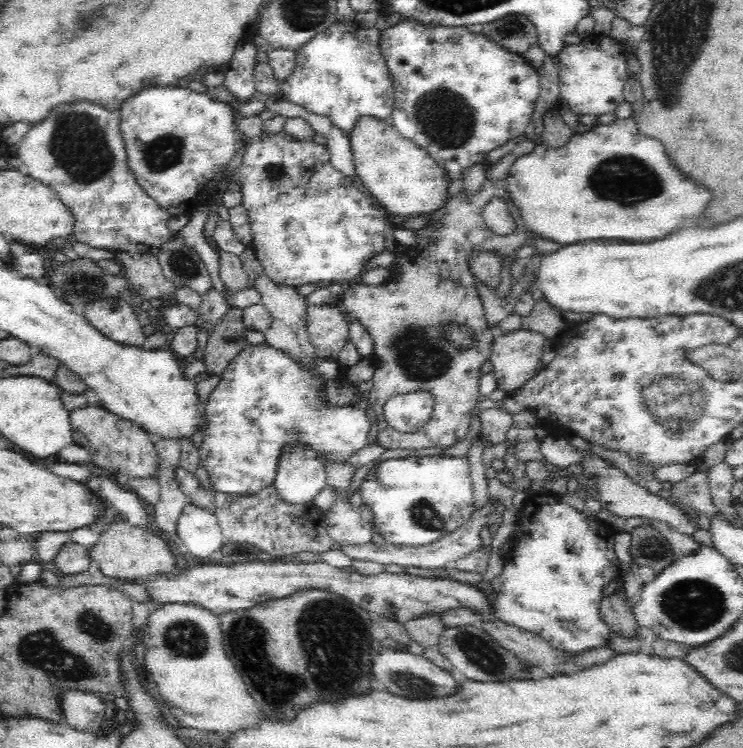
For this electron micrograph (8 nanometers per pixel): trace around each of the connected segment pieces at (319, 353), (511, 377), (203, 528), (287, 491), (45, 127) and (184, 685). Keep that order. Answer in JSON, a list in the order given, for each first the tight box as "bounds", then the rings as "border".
[{"bounds":[305,301,349,360],"border":[[[305,301],[305,329],[317,357],[333,360],[349,338],[346,314],[332,303]]]},{"bounds":[489,328,548,391],"border":[[[522,328],[512,332],[495,333],[489,360],[493,366],[492,371],[498,388],[506,391],[515,391],[536,376],[538,370],[543,368],[541,358],[544,352],[544,344],[548,341],[542,333]]]},{"bounds":[176,502,227,558],"border":[[[190,502],[177,518],[176,532],[188,552],[196,558],[208,558],[227,542],[215,515]]]},{"bounds":[273,446,327,505],"border":[[[305,446],[286,447],[282,450],[282,455],[273,483],[281,500],[292,505],[304,505],[314,501],[316,494],[320,494],[320,491],[327,485],[325,464],[318,459],[312,449],[305,448]]]},{"bounds":[17,102,172,252],"border":[[[88,102],[56,106],[56,110],[52,110],[44,122],[32,125],[24,140],[18,144],[17,156],[22,161],[19,171],[58,194],[58,201],[69,210],[73,218],[72,237],[79,242],[112,252],[155,251],[172,236],[166,225],[171,216],[140,186],[134,171],[130,169],[118,112],[108,112],[105,108],[100,110],[100,106],[92,106]]]},{"bounds":[142,604,258,732],"border":[[[166,604],[151,611],[147,624],[144,624],[142,634],[144,651],[143,668],[148,670],[160,700],[154,700],[168,708],[178,708],[180,712],[188,712],[204,720],[200,730],[220,732],[220,730],[236,730],[236,726],[252,726],[256,722],[258,706],[248,693],[240,673],[228,658],[223,647],[223,634],[218,616],[210,614],[203,608],[186,604]]]}]

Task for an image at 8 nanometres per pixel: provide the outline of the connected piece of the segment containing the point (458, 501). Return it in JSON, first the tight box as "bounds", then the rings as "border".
{"bounds":[359,455,472,546],"border":[[[441,455],[382,461],[359,486],[361,502],[373,513],[373,522],[385,542],[397,546],[426,546],[450,534],[472,514],[472,483],[466,457]]]}

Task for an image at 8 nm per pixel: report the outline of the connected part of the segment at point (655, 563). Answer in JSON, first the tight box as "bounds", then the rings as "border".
{"bounds":[629,525,676,573],"border":[[[640,525],[631,530],[629,552],[638,566],[650,566],[659,573],[676,560],[672,546],[660,531],[650,525]]]}

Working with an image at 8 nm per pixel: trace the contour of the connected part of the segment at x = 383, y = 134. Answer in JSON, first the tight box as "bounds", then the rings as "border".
{"bounds":[348,116,450,216],"border":[[[359,116],[348,135],[356,180],[359,180],[366,188],[366,193],[374,196],[389,214],[420,216],[436,212],[446,204],[450,182],[445,177],[445,170],[414,141],[400,136],[390,121]]]}

